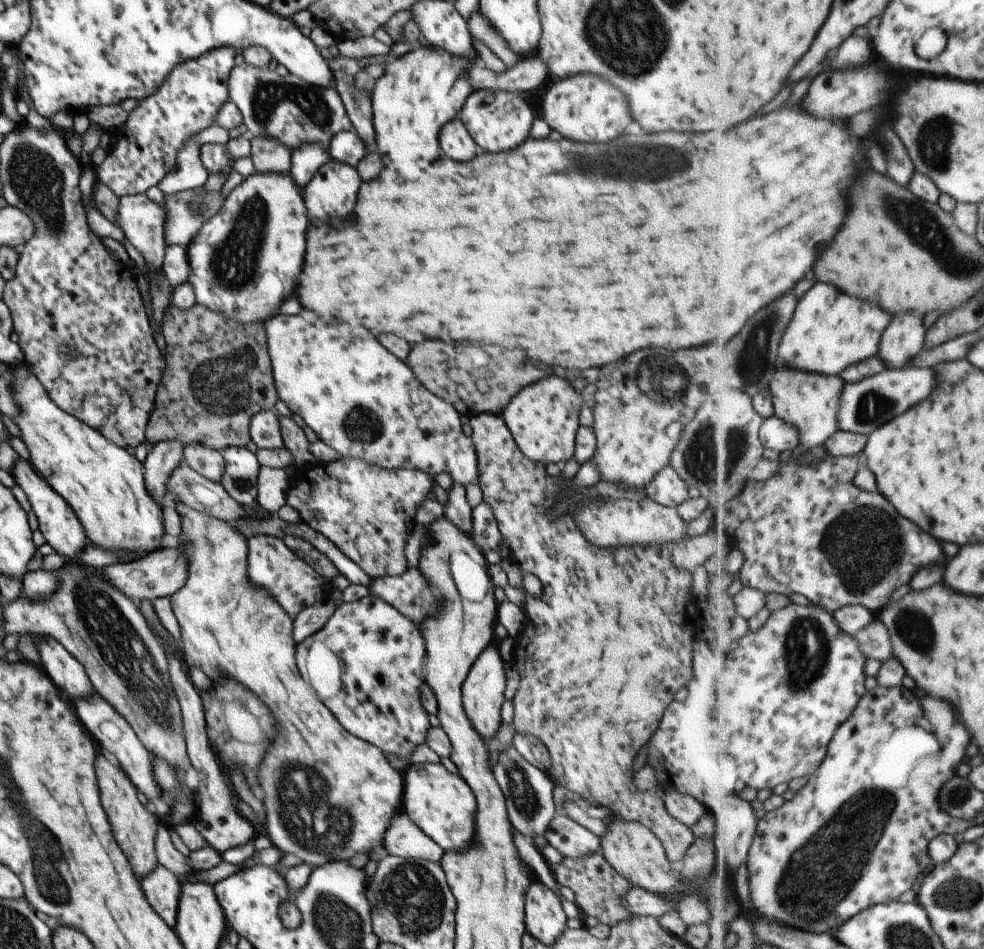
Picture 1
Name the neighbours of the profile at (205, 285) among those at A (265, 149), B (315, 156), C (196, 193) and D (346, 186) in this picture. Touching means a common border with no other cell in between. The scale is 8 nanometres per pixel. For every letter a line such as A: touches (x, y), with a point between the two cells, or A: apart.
A: touches (271, 171)
B: touches (294, 181)
C: touches (204, 221)
D: touches (304, 205)

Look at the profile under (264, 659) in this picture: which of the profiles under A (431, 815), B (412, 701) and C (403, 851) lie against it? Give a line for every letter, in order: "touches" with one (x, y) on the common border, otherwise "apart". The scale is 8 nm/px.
A: touches (401, 791)
B: touches (328, 709)
C: touches (385, 828)

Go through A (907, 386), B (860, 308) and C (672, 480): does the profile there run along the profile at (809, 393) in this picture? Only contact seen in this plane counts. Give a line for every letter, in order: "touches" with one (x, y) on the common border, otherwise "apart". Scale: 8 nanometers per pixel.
A: touches (839, 407)
B: touches (808, 371)
C: apart

